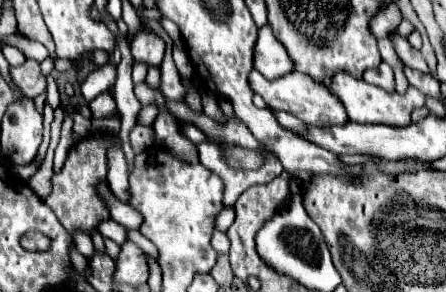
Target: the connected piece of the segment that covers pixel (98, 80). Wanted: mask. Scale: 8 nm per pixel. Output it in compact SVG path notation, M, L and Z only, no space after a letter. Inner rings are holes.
M107 63L85 79L85 83L81 85L81 93L83 93L85 101L91 103L99 93L109 89L109 85L113 85L113 83L115 83L115 65Z

